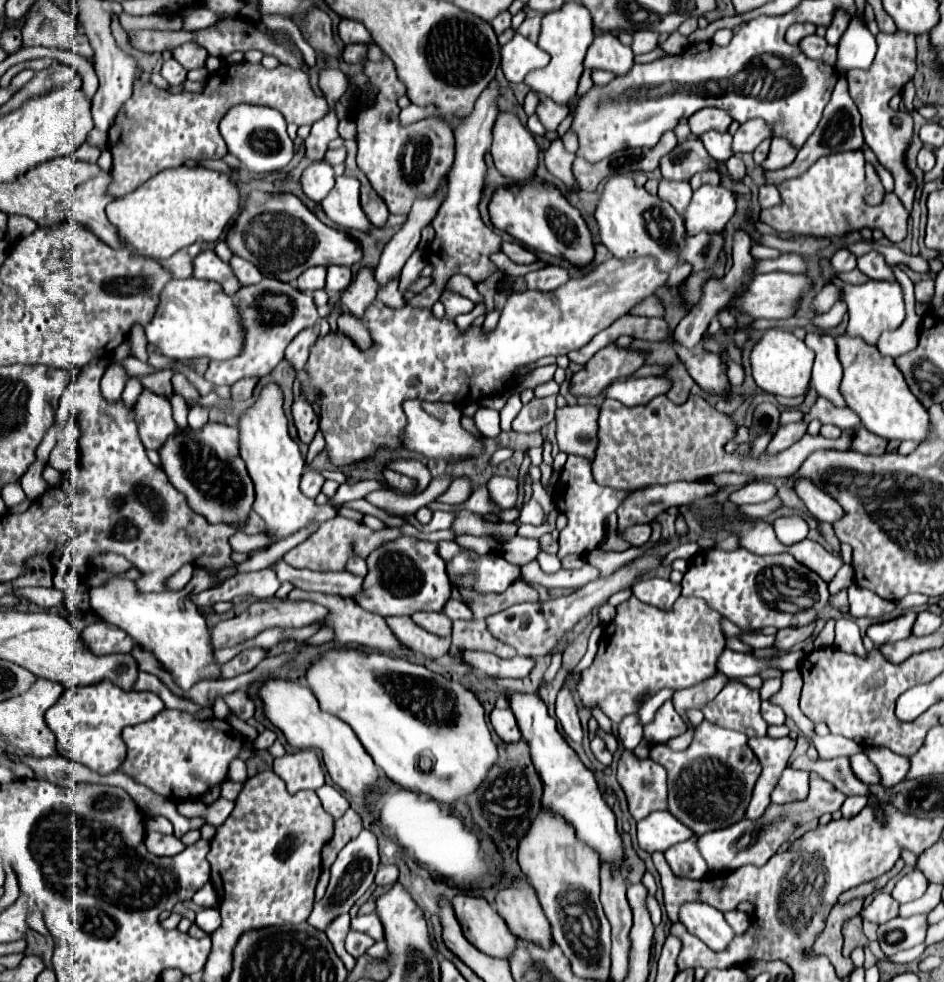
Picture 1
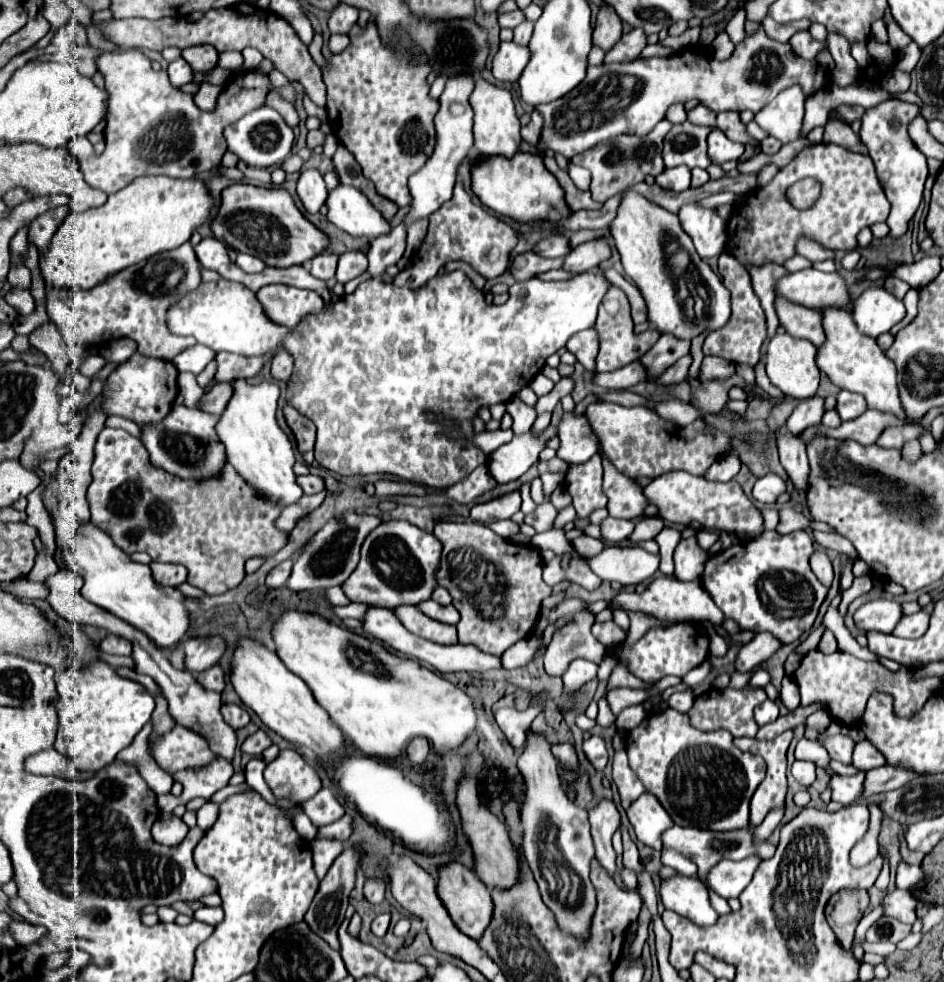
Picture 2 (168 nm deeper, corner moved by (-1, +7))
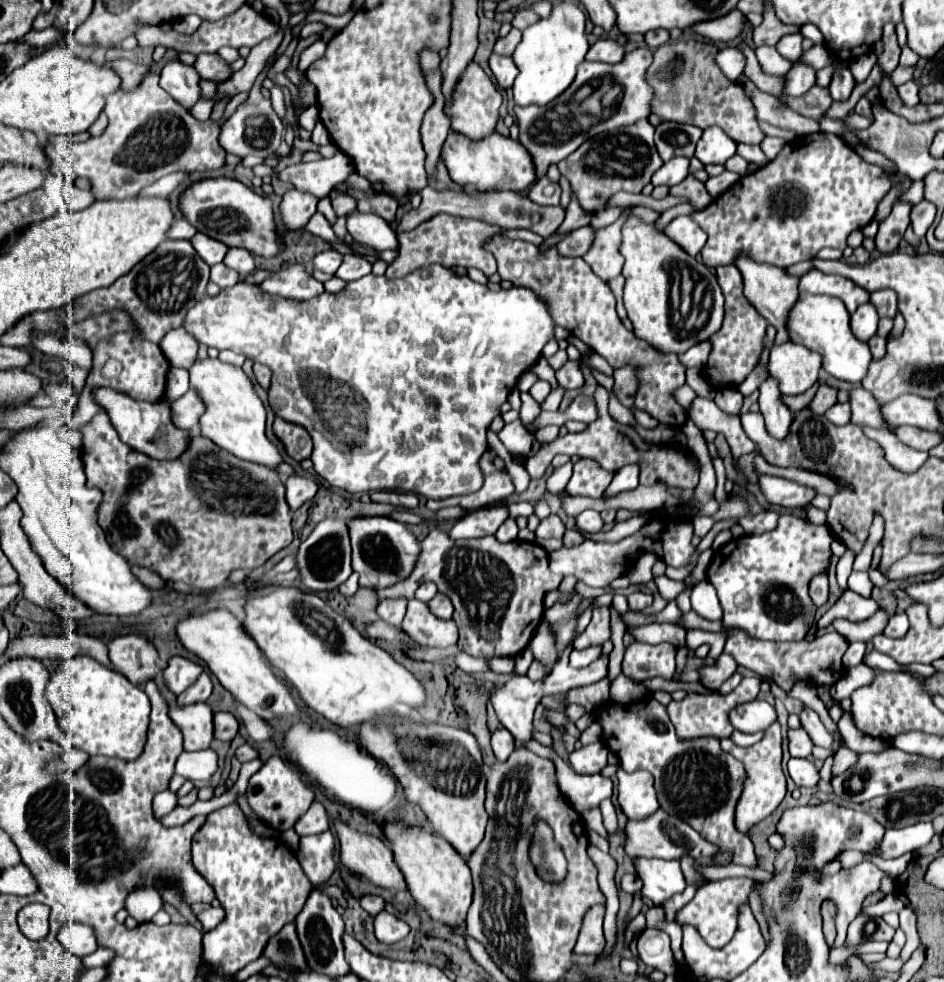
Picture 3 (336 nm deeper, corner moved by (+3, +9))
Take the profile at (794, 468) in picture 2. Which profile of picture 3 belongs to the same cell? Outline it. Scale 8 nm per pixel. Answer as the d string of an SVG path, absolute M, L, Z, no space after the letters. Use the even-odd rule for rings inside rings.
M771 374L759 386L759 406L765 416L765 426L771 436L783 440L789 434L791 426L791 410L781 402L781 392L777 378Z

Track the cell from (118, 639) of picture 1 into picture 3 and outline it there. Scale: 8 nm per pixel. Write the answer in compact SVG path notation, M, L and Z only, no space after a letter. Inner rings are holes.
M117 636L109 642L109 660L129 682L143 686L161 672L155 646L143 636Z

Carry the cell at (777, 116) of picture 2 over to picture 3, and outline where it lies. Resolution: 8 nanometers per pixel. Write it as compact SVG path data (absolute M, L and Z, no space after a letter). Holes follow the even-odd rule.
M799 60L785 76L785 92L791 96L801 96L811 86L815 86L815 80L817 80L817 72L807 62Z

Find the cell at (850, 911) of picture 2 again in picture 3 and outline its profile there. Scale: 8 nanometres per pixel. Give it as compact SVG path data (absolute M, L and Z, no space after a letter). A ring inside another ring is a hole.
M831 904L823 906L823 934L827 944L831 946L835 940L835 908Z

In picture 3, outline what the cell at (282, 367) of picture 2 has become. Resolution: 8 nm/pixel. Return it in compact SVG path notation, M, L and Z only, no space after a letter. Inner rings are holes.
M253 364L253 372L255 372L255 378L257 378L257 384L261 388L269 388L269 382L271 382L271 370L267 366L261 366L261 364Z

